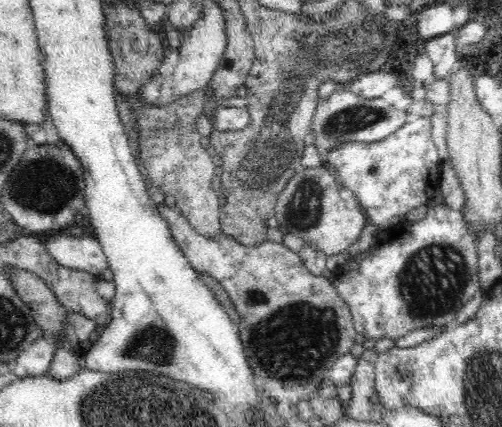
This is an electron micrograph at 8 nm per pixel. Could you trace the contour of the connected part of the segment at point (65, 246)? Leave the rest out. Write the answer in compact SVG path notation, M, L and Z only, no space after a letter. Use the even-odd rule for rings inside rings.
M88 231L79 237L70 233L56 233L54 237L43 240L48 252L60 265L84 270L95 277L101 276L103 271L109 268L101 243Z

